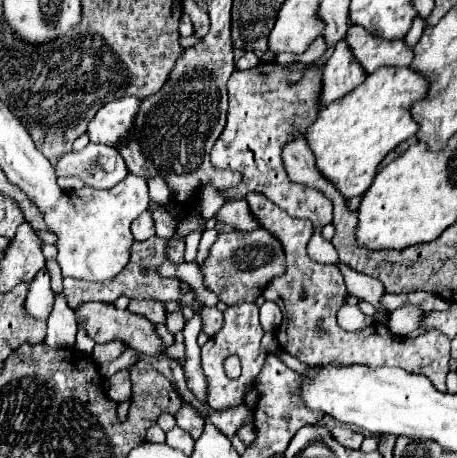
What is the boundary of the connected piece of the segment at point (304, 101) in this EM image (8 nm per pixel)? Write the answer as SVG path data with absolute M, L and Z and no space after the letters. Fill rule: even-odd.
M259 62L255 68L251 70L235 70L227 82L227 88L229 88L229 114L227 114L227 126L225 126L225 132L219 136L217 144L211 148L211 164L219 170L233 170L233 172L239 172L243 174L243 184L233 188L233 190L227 190L225 194L233 200L237 198L243 198L247 192L261 192L265 194L273 204L277 204L279 208L283 208L285 212L289 212L289 216L299 216L299 218L307 218L313 222L315 226L315 234L311 236L309 240L309 256L321 264L337 264L341 274L345 276L345 286L347 286L347 292L355 298L363 298L367 302L371 302L377 310L383 310L385 316L389 316L391 312L387 312L381 304L381 298L385 294L385 288L381 286L381 282L377 278L371 278L371 276L365 276L361 272L355 272L347 266L343 266L337 258L337 252L333 248L333 244L329 240L325 240L321 236L321 226L329 224L331 218L333 218L333 206L331 202L317 190L313 188L305 188L303 184L295 184L291 182L285 171L282 152L283 146L289 144L291 140L295 140L297 136L305 136L307 134L307 128L317 120L319 116L319 102L321 102L321 90L323 90L323 66L325 64L301 64L301 62L293 62L289 66L281 66L281 64L273 64L273 62ZM291 72L301 72L301 80L299 82L289 82L289 74Z

